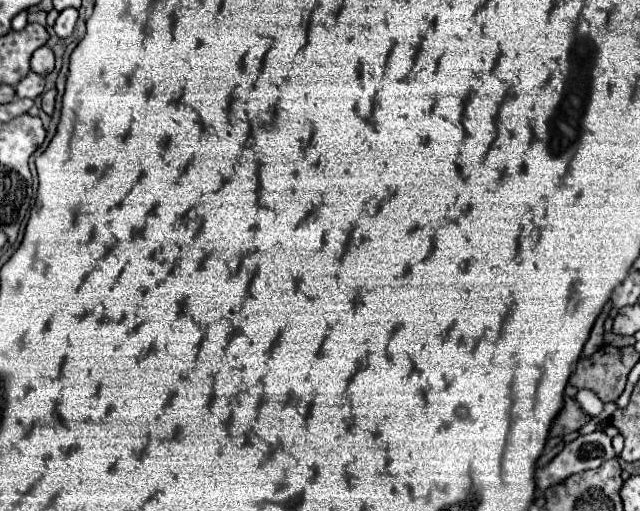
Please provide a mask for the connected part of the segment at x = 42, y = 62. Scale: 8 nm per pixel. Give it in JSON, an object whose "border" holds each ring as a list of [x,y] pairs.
{"border":[[[47,45],[39,47],[33,53],[33,57],[31,57],[31,69],[37,75],[43,75],[45,77],[45,75],[49,75],[53,71],[53,67],[55,67],[55,55],[53,55],[53,51]]]}

